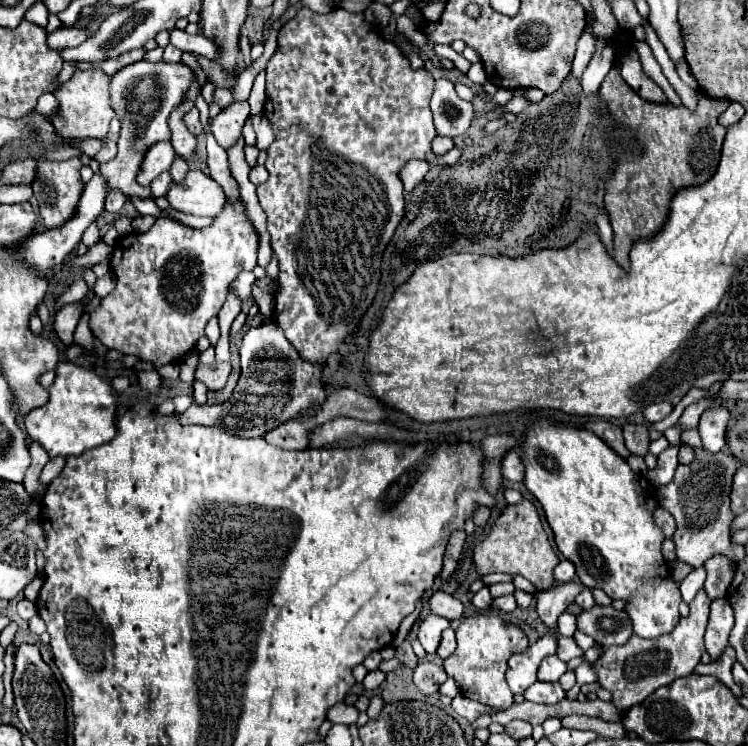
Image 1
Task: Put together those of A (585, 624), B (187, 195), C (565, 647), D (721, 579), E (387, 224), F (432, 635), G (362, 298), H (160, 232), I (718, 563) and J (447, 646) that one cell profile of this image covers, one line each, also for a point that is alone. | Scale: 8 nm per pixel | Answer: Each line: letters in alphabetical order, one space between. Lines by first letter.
A
B
C
D I
E G
F
H
J

